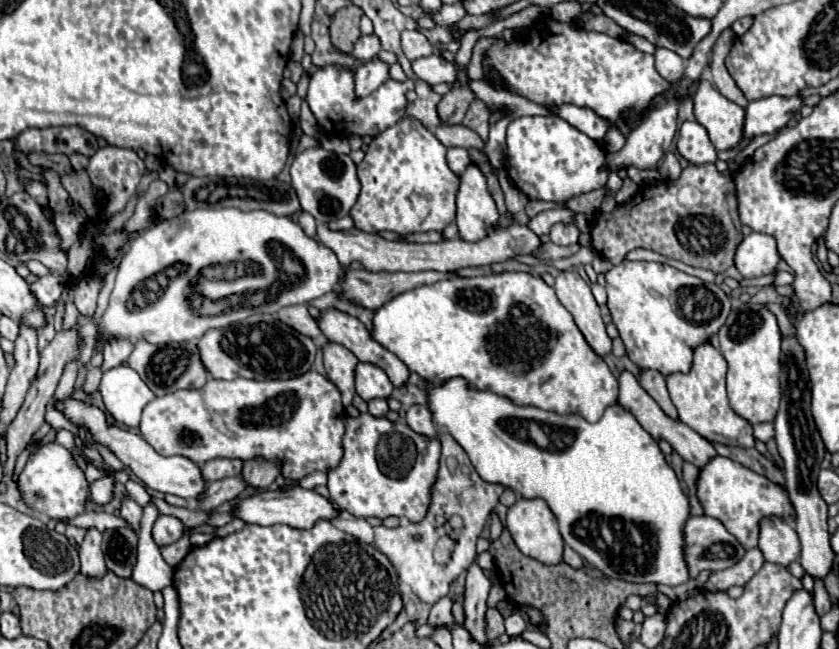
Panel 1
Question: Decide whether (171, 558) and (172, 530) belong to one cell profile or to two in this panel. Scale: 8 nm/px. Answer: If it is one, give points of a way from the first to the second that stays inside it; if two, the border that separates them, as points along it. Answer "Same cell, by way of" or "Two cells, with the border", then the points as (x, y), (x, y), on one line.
Two cells, with the border (159, 547), (167, 546), (168, 544), (173, 544), (174, 542), (177, 542), (185, 534)

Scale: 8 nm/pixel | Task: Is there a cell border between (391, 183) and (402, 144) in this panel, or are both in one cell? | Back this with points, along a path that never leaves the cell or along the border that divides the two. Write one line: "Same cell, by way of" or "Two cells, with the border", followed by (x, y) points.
Same cell, by way of (417, 173)

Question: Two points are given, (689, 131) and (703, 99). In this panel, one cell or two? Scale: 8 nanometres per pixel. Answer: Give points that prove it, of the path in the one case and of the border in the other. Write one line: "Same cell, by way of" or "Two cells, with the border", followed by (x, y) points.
Two cells, with the border (696, 121), (698, 121), (706, 129), (706, 132), (710, 137), (710, 142), (712, 142), (714, 148), (716, 148), (717, 151)

